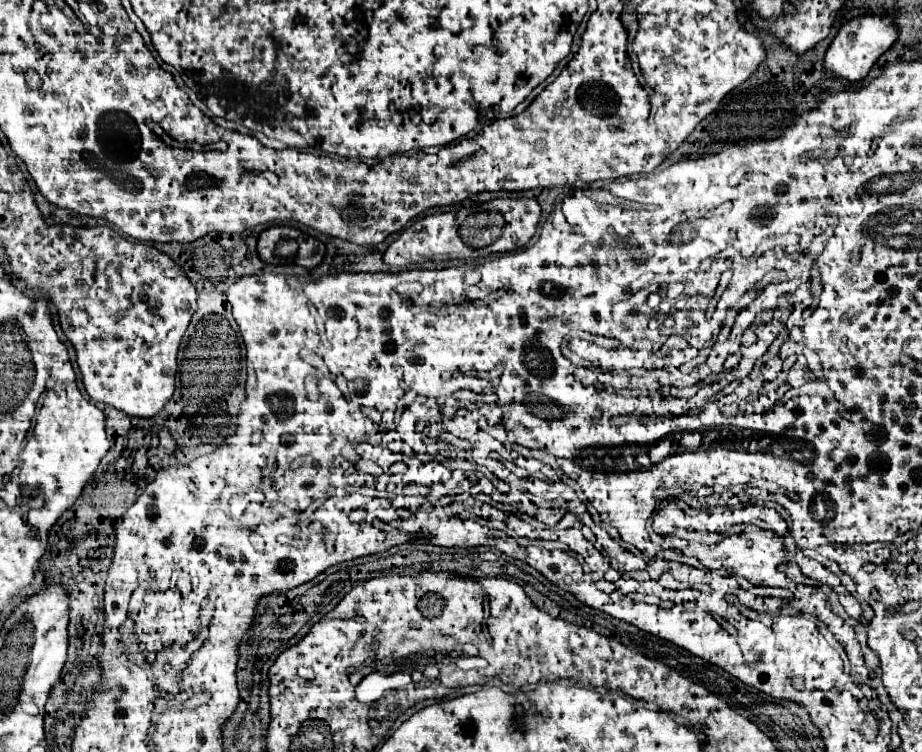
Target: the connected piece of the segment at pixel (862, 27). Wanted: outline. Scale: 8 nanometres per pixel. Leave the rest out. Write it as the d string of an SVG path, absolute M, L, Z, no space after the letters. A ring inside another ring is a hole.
M869 15L861 19L851 19L839 29L833 43L829 45L823 59L823 71L831 77L857 83L867 77L873 63L895 43L895 39L897 39L897 31L893 31L893 23L889 23L889 19L877 19Z

